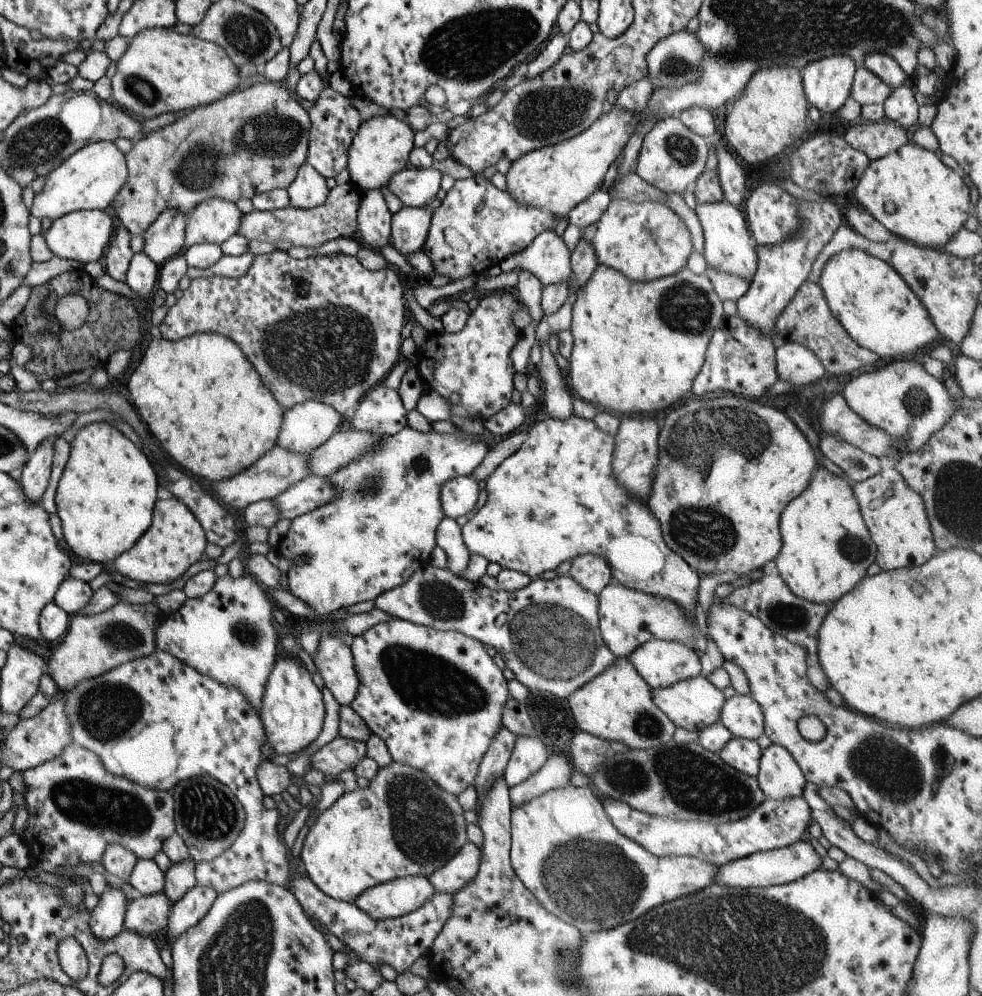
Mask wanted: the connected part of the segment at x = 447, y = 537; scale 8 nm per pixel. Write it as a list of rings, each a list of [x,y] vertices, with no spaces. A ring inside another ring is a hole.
[[[444,516],[439,521],[434,532],[434,541],[446,556],[445,570],[461,578],[471,554],[463,544],[460,528],[453,519]]]

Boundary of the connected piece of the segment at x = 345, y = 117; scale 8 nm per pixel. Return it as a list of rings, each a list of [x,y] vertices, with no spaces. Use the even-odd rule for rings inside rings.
[[[331,87],[322,89],[307,110],[310,128],[308,130],[308,147],[305,163],[315,169],[324,179],[333,178],[347,164],[347,151],[353,135],[362,123],[360,114],[351,106],[350,97],[337,93]]]

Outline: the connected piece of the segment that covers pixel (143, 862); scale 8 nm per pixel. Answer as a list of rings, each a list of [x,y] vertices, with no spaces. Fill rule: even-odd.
[[[139,859],[125,883],[129,884],[138,896],[154,895],[162,891],[164,872],[157,867],[153,859]]]

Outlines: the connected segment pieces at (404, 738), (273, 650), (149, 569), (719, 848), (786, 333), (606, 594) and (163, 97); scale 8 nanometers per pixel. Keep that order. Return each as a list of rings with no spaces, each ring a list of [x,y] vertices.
[[[389,619],[385,622],[377,623],[365,632],[354,636],[353,642],[349,647],[353,657],[355,674],[358,678],[357,694],[349,706],[363,719],[369,732],[376,734],[383,740],[393,761],[407,763],[410,767],[422,770],[425,774],[428,774],[430,779],[434,780],[438,787],[454,795],[458,795],[467,786],[472,785],[481,757],[485,754],[497,729],[502,726],[500,719],[502,708],[509,696],[506,680],[501,675],[502,670],[495,665],[495,662],[489,657],[483,646],[482,642],[465,636],[463,633],[438,631],[401,619]]]
[[[244,572],[237,578],[227,573],[217,577],[213,586],[203,596],[194,599],[185,599],[179,610],[166,615],[159,615],[159,622],[154,628],[154,645],[157,651],[163,651],[178,658],[189,665],[195,672],[211,677],[227,688],[237,689],[248,701],[248,705],[255,711],[260,710],[264,693],[264,686],[269,673],[277,658],[279,629],[275,629],[271,620],[274,620],[275,610],[273,600],[262,585],[249,572]]]
[[[175,497],[157,499],[152,508],[149,528],[137,539],[133,546],[122,552],[107,567],[119,574],[147,584],[171,583],[201,558],[208,543],[204,528],[197,522],[192,512]]]
[[[802,795],[783,800],[763,799],[745,818],[738,821],[711,824],[703,821],[682,821],[671,817],[650,815],[632,809],[627,803],[599,796],[603,810],[619,834],[632,840],[656,857],[695,857],[722,865],[750,854],[789,846],[811,821],[809,806]]]
[[[811,281],[803,283],[794,297],[777,315],[772,332],[777,343],[792,341],[808,348],[820,360],[824,370],[831,374],[852,374],[853,370],[859,370],[871,364],[876,366],[880,363],[874,352],[855,343],[838,320],[833,318],[822,295],[822,290],[817,283]]]
[[[614,580],[601,589],[597,598],[600,635],[615,657],[628,657],[644,642],[657,639],[683,643],[698,654],[707,648],[707,638],[695,625],[695,620],[690,621],[684,610],[671,599],[628,589]]]
[[[148,28],[126,42],[121,57],[109,73],[111,102],[141,120],[185,108],[208,105],[231,93],[242,80],[227,53],[215,43],[173,32],[173,29]]]

